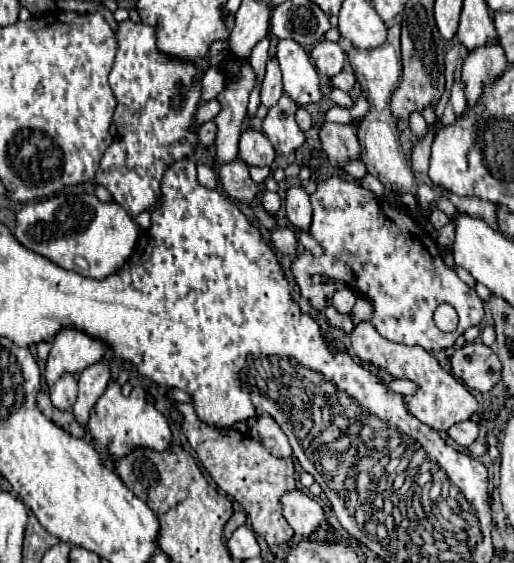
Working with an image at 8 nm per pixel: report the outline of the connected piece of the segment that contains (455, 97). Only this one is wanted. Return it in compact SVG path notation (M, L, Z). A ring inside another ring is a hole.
M454 81L454 85L452 85L452 91L450 91L450 103L454 105L454 113L458 113L458 115L462 115L464 113L464 109L466 109L466 95L464 95L464 89L462 89L462 81Z

